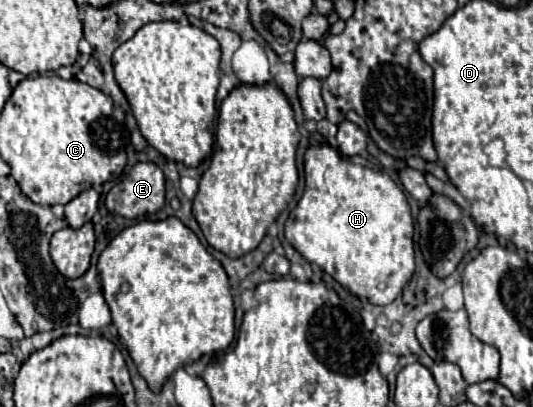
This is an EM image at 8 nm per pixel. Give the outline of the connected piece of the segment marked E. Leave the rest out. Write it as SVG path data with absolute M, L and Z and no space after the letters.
M136 163L108 191L106 209L126 219L156 213L164 205L164 175L154 163Z

